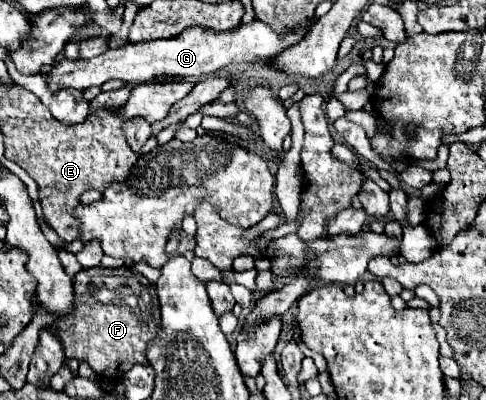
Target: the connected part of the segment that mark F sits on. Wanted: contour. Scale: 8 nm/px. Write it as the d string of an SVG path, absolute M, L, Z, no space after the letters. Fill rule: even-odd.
M128 267L84 269L74 277L76 311L60 323L60 339L64 343L66 359L74 357L86 361L98 377L118 381L136 363L150 365L146 351L148 343L160 331L160 305L156 287L140 273ZM116 301L116 303L104 303Z

